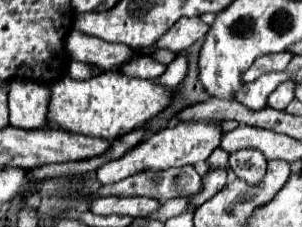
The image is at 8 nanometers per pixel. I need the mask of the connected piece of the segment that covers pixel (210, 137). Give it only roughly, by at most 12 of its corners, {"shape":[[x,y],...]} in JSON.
{"shape":[[218,123],[156,131],[98,169],[110,185],[138,171],[196,165],[218,147]]}

